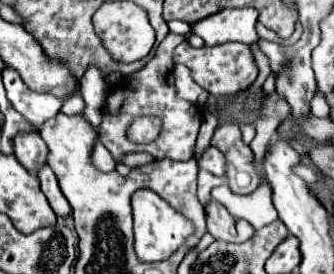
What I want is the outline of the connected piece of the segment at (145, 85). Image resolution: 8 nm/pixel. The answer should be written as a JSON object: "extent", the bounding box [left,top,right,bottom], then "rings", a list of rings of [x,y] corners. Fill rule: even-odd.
{"extent":[100,32,202,162],"rings":[[[170,32],[160,42],[154,58],[138,74],[132,74],[132,84],[128,88],[118,86],[108,94],[104,120],[100,124],[100,140],[104,140],[104,146],[114,154],[116,162],[120,162],[122,154],[126,154],[126,152],[148,152],[156,160],[162,160],[162,158],[188,160],[192,156],[192,148],[194,148],[194,142],[198,136],[202,114],[196,104],[176,98],[174,76],[172,76],[172,72],[174,72],[172,52],[180,42],[184,42],[184,36]],[[140,116],[156,116],[162,120],[162,130],[154,142],[136,144],[136,142],[128,140],[126,130],[132,124],[132,120],[136,120]]]}

